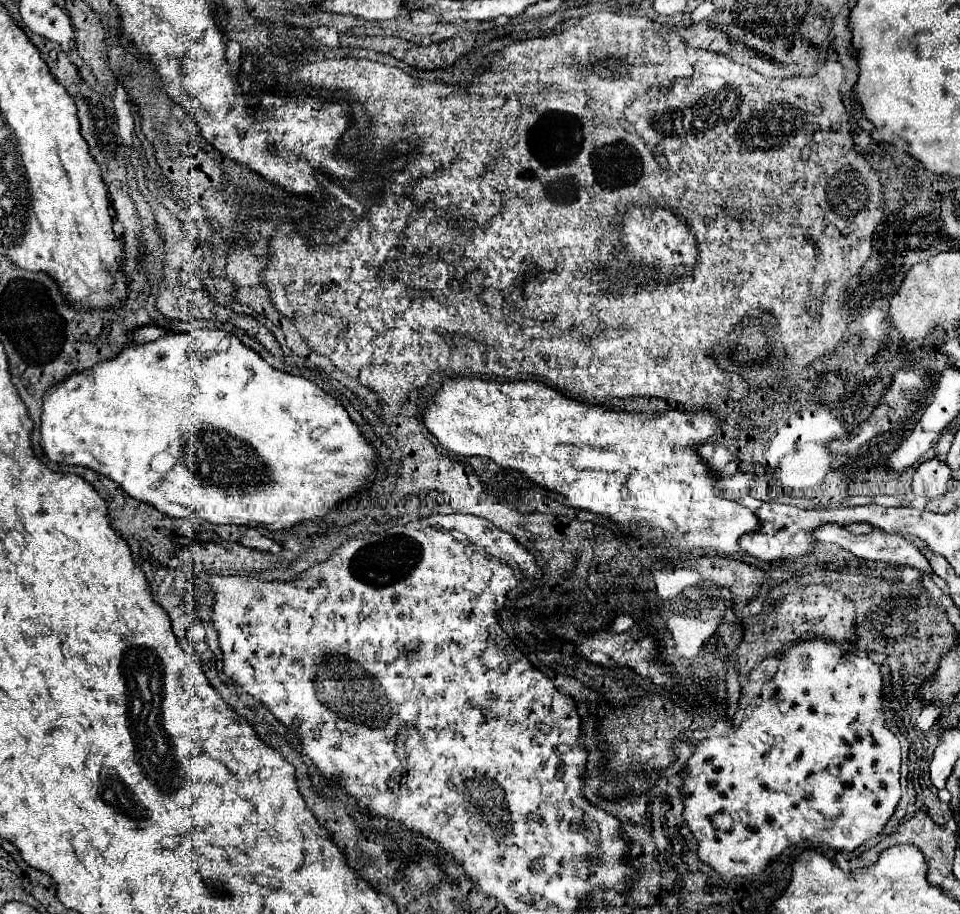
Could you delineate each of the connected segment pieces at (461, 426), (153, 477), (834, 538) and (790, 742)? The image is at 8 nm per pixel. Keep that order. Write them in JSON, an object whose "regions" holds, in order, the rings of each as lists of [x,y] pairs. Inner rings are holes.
{"regions":[[[[445,377],[441,387],[433,395],[433,401],[423,411],[423,423],[429,429],[429,433],[441,443],[441,447],[447,449],[449,453],[489,457],[501,467],[511,467],[515,471],[521,471],[531,481],[535,481],[537,485],[563,495],[565,503],[569,507],[587,509],[591,513],[609,517],[617,527],[627,529],[635,537],[639,537],[643,541],[643,545],[647,545],[647,543],[665,545],[673,553],[691,551],[691,549],[711,549],[715,553],[729,555],[729,553],[739,551],[737,541],[739,541],[739,537],[743,533],[749,533],[749,531],[757,529],[757,517],[753,517],[753,513],[749,509],[745,509],[743,505],[739,505],[735,501],[723,499],[715,491],[715,481],[717,479],[715,479],[715,475],[711,475],[709,467],[699,459],[699,453],[695,451],[701,443],[707,441],[707,437],[713,437],[713,435],[719,433],[719,419],[707,409],[703,409],[699,413],[685,413],[685,411],[673,411],[671,409],[665,415],[631,415],[631,413],[623,413],[623,411],[609,411],[609,409],[603,409],[603,407],[589,407],[585,403],[567,399],[559,391],[555,391],[553,387],[549,387],[549,385],[545,385],[541,381],[519,380],[511,381],[511,383],[497,383],[497,381],[485,381],[485,379],[477,379],[477,377]]],[[[219,329],[167,333],[157,341],[125,347],[121,351],[121,357],[105,361],[105,365],[97,365],[97,369],[91,369],[89,373],[77,373],[73,377],[67,377],[61,385],[57,385],[57,389],[49,389],[49,393],[45,393],[43,397],[41,445],[51,461],[63,465],[89,467],[117,481],[129,497],[149,503],[157,511],[169,517],[203,519],[209,523],[237,525],[237,527],[265,527],[269,531],[291,529],[301,523],[309,523],[317,517],[327,515],[337,505],[357,495],[361,489],[367,489],[377,477],[377,463],[379,463],[377,449],[363,437],[359,427],[351,421],[349,413],[337,399],[327,395],[323,389],[319,389],[315,383],[311,383],[305,377],[273,369],[261,355],[245,347],[235,335]]],[[[825,523],[821,525],[819,529],[813,531],[813,539],[819,541],[819,543],[835,543],[835,545],[841,545],[843,549],[851,551],[855,557],[861,557],[861,559],[867,559],[867,561],[881,561],[881,559],[887,559],[889,563],[893,565],[907,565],[907,567],[915,567],[919,569],[921,573],[931,573],[929,569],[929,561],[925,561],[923,553],[911,543],[907,541],[905,537],[901,535],[891,535],[891,533],[885,533],[881,529],[875,529],[871,531],[869,535],[855,535],[851,533],[847,527],[843,525],[831,525],[831,523]]],[[[821,637],[817,639],[805,639],[799,643],[793,643],[779,661],[779,671],[771,681],[767,681],[761,689],[761,695],[753,699],[745,711],[743,723],[739,729],[725,729],[721,735],[709,737],[705,741],[699,741],[693,749],[691,759],[687,761],[685,769],[685,785],[683,785],[683,817],[699,841],[699,859],[707,865],[711,865],[719,875],[733,879],[733,877],[755,877],[765,871],[765,867],[783,853],[783,849],[791,845],[799,845],[801,841],[811,843],[825,843],[833,849],[845,849],[853,851],[859,845],[867,843],[879,831],[885,827],[889,817],[895,813],[895,807],[901,799],[901,787],[899,787],[899,765],[901,765],[901,745],[897,737],[885,727],[883,717],[883,679],[879,673],[879,665],[873,663],[869,657],[853,655],[843,649],[839,649],[835,643],[825,641]]]]}

